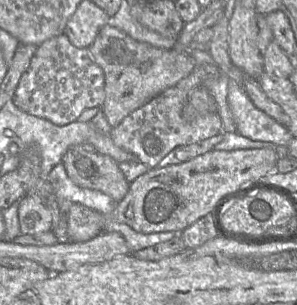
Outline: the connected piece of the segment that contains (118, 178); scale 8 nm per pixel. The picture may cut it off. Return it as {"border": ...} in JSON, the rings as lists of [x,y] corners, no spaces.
{"border":[[[73,145],[65,152],[62,163],[69,178],[81,188],[101,191],[117,203],[128,193],[130,183],[118,163],[107,155]]]}

